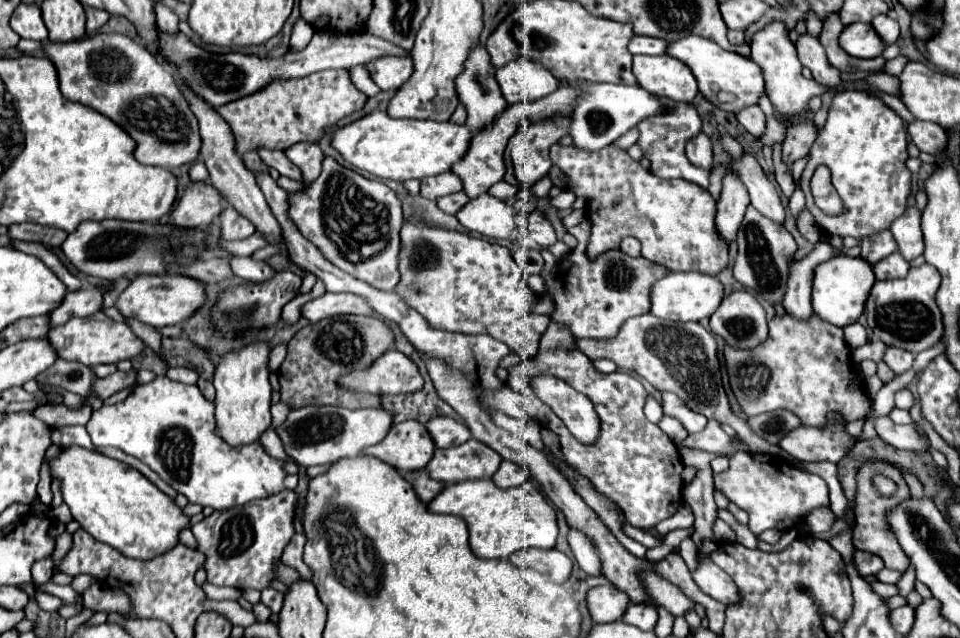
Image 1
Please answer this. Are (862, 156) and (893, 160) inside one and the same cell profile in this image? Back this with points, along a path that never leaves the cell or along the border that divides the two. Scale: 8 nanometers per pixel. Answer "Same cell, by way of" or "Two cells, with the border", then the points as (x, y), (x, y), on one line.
Same cell, by way of (878, 156)

